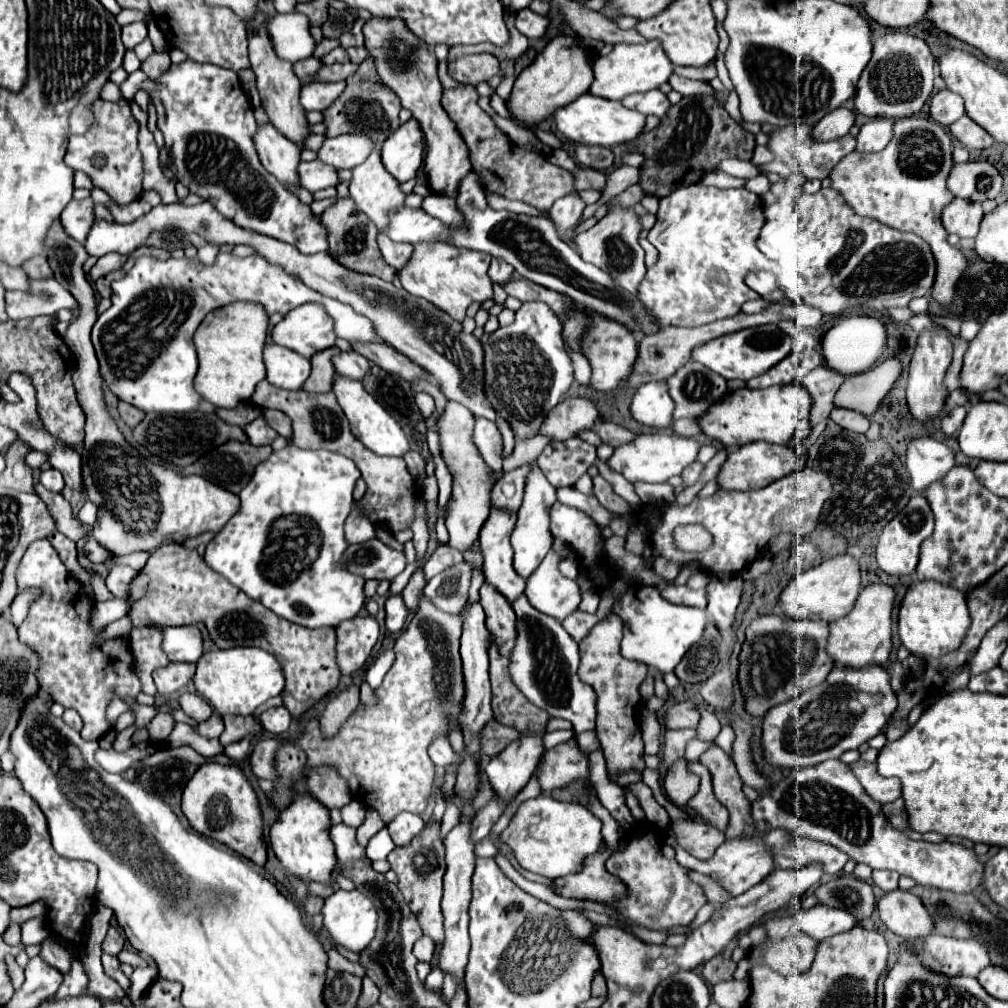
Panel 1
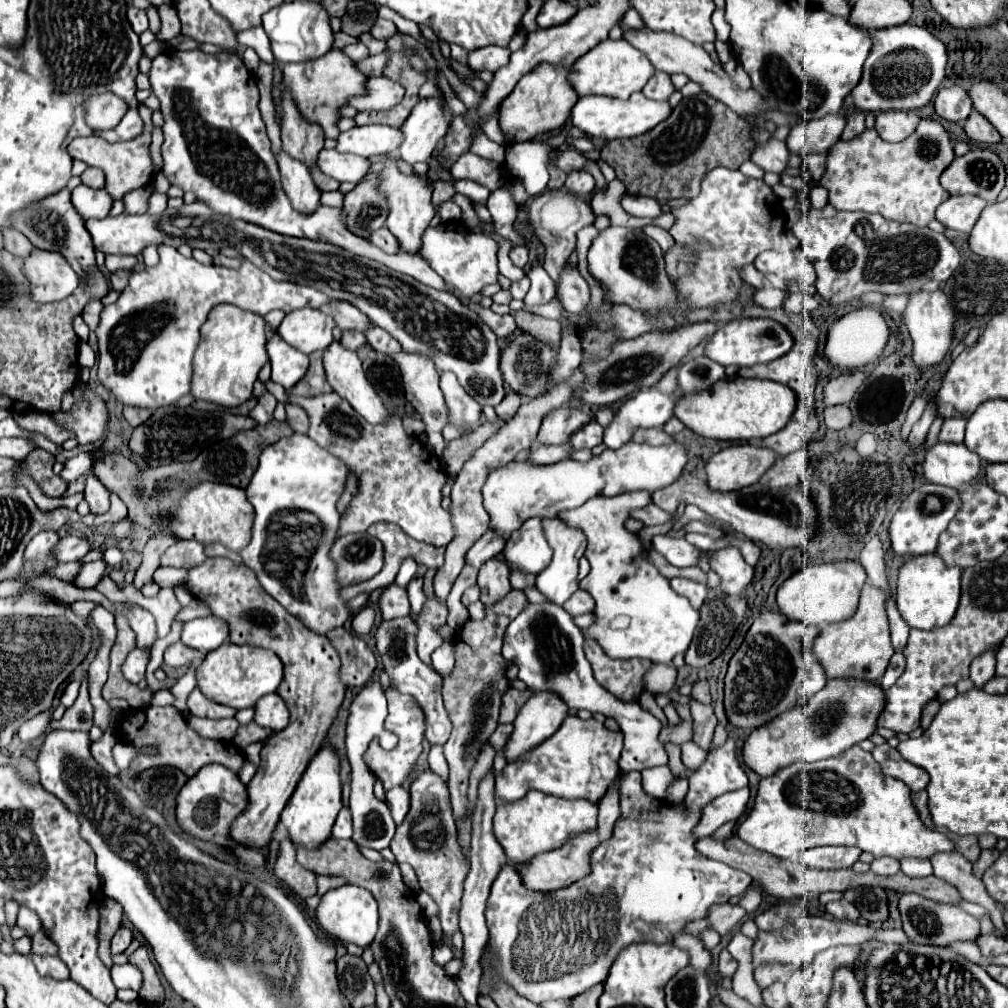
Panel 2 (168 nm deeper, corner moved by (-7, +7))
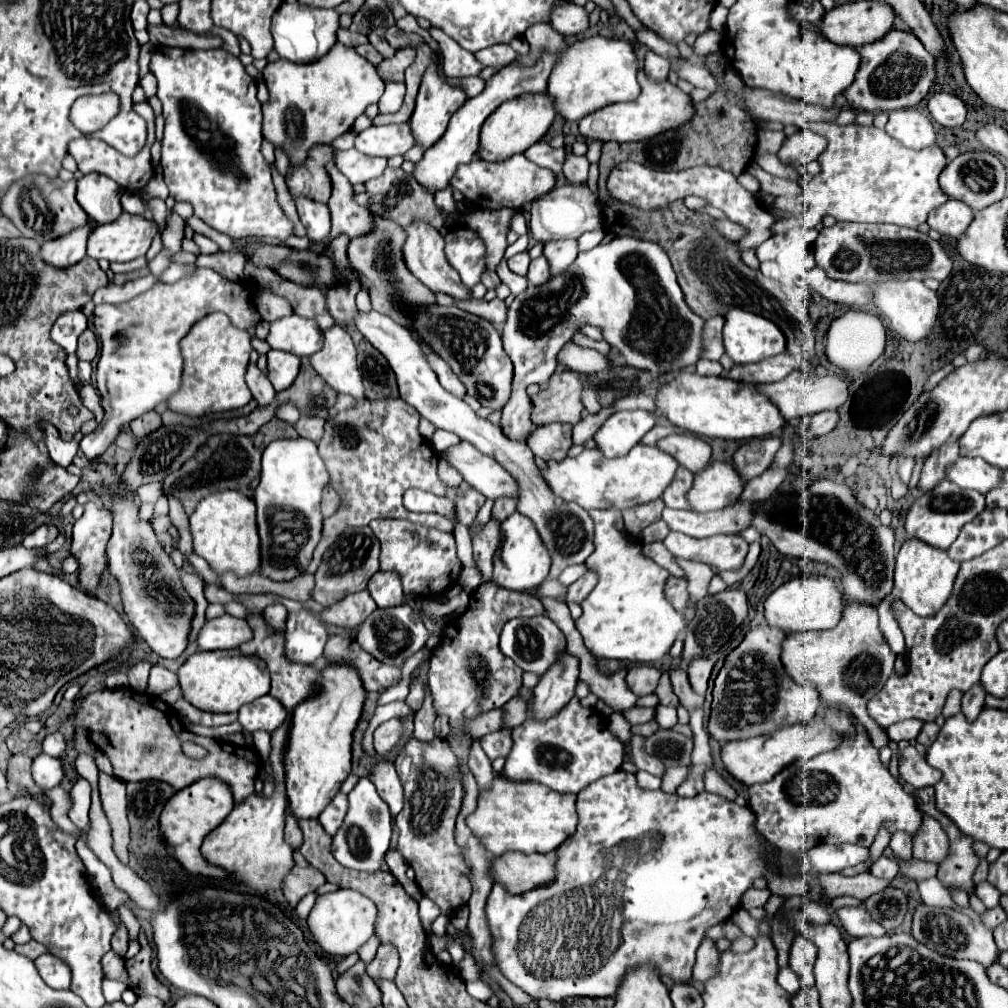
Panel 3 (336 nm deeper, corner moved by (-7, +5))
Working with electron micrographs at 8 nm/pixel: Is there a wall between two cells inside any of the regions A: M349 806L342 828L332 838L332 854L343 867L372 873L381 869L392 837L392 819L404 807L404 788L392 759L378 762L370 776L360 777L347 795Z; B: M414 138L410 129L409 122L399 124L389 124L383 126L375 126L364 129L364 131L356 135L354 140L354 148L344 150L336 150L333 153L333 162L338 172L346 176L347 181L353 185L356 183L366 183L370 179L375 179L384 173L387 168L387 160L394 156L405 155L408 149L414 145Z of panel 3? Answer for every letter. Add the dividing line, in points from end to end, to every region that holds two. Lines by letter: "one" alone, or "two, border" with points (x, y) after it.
A: two, border (369, 776), (380, 798), (393, 817)
B: two, border (354, 148), (360, 152), (383, 156), (387, 159)

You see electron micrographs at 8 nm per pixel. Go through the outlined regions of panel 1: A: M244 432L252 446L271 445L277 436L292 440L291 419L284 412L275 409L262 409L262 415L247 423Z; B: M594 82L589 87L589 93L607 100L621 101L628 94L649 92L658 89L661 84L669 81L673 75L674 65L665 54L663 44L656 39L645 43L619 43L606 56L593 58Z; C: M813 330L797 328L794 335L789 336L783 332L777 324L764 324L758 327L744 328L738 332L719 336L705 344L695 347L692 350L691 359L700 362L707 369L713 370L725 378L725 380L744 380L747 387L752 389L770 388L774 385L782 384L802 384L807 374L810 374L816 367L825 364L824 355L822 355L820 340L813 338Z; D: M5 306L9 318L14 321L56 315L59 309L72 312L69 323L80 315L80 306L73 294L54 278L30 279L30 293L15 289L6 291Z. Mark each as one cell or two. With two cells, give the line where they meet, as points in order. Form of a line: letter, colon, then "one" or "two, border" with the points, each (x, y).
A: two, border (262, 415), (265, 421), (280, 435)
B: one
C: two, border (792, 336), (791, 348), (785, 357), (761, 375), (751, 377), (746, 381)
D: one

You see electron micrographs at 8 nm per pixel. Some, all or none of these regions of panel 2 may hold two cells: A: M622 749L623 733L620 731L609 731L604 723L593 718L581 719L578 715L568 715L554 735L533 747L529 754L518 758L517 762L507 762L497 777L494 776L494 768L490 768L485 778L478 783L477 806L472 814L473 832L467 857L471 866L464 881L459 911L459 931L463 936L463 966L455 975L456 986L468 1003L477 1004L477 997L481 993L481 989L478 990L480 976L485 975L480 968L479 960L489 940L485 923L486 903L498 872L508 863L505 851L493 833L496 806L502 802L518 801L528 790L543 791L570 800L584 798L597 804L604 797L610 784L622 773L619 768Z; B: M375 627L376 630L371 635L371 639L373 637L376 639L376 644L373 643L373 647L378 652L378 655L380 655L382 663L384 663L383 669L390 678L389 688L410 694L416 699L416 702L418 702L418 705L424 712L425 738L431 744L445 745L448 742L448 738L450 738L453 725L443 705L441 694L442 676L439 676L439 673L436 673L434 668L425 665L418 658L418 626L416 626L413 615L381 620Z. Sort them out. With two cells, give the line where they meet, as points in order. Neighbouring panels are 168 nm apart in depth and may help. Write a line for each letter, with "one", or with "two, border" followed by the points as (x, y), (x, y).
A: two, border (495, 777), (494, 801), (498, 804)
B: one

